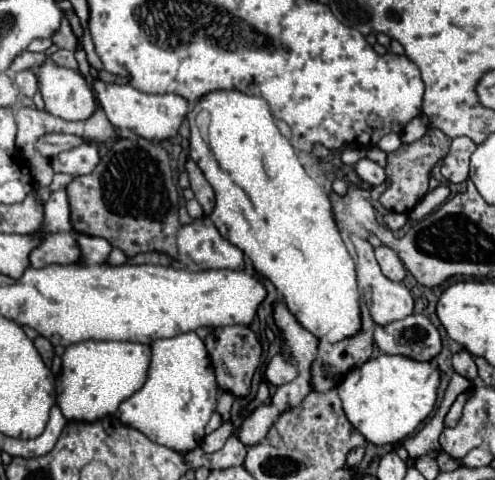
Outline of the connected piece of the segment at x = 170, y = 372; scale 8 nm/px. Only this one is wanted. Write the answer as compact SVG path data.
M182 333L152 343L152 361L144 387L120 403L116 417L142 431L150 441L174 451L192 451L204 439L204 427L216 411L218 385L206 345L196 333Z

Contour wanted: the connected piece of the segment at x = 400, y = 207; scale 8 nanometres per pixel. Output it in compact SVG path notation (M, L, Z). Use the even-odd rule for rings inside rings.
M430 127L422 139L410 145L402 145L398 151L392 151L388 155L388 165L386 165L386 177L390 181L390 187L384 191L380 197L380 203L396 213L410 213L414 205L428 193L428 177L436 161L444 159L448 149L450 149L450 137L444 135L440 129Z

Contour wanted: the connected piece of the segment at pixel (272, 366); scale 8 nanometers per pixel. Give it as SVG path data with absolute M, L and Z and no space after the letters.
M282 353L274 355L274 357L270 359L266 371L264 371L264 379L266 379L268 383L276 385L276 387L278 387L278 385L284 385L284 383L288 383L288 381L292 381L296 375L298 375L296 365L294 365L288 357L284 357Z

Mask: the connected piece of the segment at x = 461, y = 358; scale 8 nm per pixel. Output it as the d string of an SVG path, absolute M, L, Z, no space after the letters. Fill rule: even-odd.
M458 351L454 357L452 357L452 365L456 369L458 375L474 381L478 377L478 371L476 371L476 363L472 359L472 355L468 351Z

